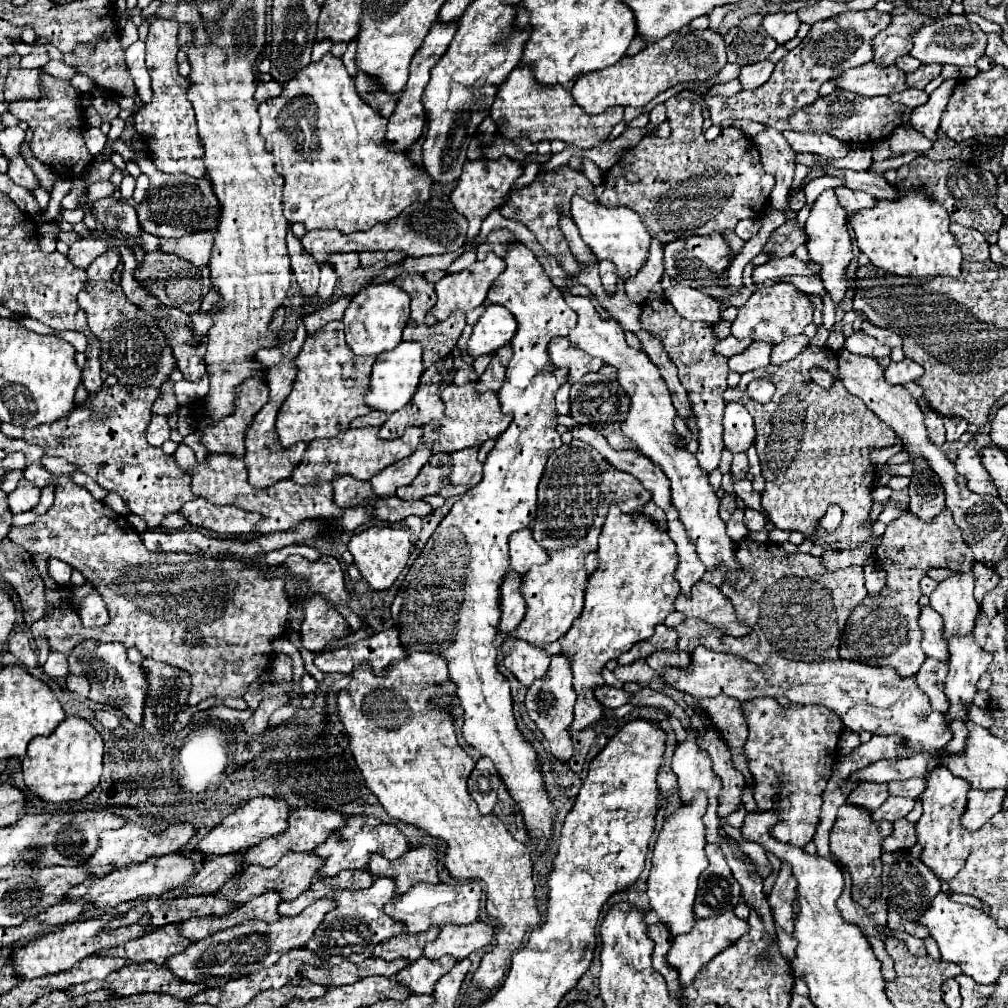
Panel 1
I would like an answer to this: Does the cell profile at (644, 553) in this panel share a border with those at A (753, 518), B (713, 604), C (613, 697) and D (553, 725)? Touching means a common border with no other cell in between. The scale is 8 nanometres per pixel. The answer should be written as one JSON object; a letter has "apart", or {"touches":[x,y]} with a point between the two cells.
{"A":"apart","B":{"touches":[675,599]},"C":{"touches":[596,698]},"D":{"touches":[572,687]}}

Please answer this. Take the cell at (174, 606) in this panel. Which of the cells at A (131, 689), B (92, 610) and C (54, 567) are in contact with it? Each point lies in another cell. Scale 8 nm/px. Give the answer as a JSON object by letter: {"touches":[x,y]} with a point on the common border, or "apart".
{"A":{"touches":[113,641]},"B":{"touches":[101,597]},"C":{"touches":[62,561]}}

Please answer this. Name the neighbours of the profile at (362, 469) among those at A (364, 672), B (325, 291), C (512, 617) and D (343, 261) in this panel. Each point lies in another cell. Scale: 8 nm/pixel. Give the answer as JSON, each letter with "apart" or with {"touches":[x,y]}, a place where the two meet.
{"A":"apart","B":"apart","C":"apart","D":"apart"}

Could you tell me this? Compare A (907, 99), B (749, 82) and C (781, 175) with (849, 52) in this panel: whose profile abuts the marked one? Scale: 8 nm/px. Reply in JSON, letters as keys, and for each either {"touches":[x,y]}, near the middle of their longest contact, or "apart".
{"A":"apart","B":{"touches":[764,82]},"C":{"touches":[773,127]}}

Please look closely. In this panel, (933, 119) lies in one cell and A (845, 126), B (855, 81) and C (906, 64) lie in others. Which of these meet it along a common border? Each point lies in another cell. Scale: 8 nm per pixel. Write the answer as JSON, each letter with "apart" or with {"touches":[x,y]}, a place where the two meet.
{"A":{"touches":[909,117]},"B":"apart","C":"apart"}

